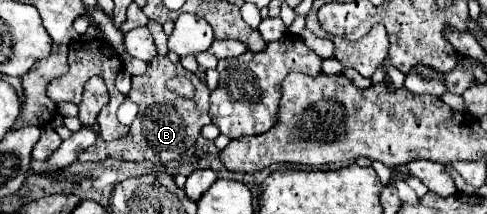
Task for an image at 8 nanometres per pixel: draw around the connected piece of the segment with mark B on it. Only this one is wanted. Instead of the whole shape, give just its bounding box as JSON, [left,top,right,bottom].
[79,55,211,163]

